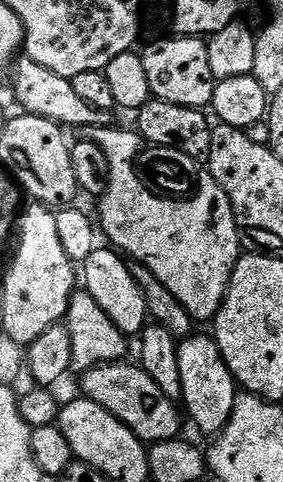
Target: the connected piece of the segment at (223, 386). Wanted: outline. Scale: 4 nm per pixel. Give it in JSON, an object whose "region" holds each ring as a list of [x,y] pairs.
{"region":[[[192,334],[179,340],[178,361],[181,369],[182,407],[186,415],[211,438],[218,437],[229,422],[235,406],[237,385],[235,375],[229,370],[214,335]]]}

